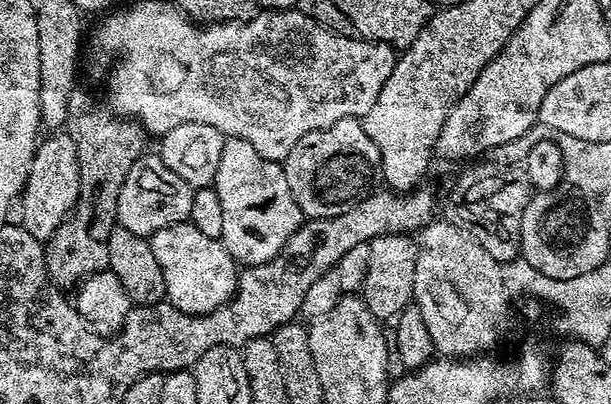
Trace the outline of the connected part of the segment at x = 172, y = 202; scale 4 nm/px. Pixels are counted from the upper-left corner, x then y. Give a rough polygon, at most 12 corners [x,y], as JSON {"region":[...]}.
{"region":[[142,155],[118,191],[116,220],[151,238],[188,221],[193,188]]}

